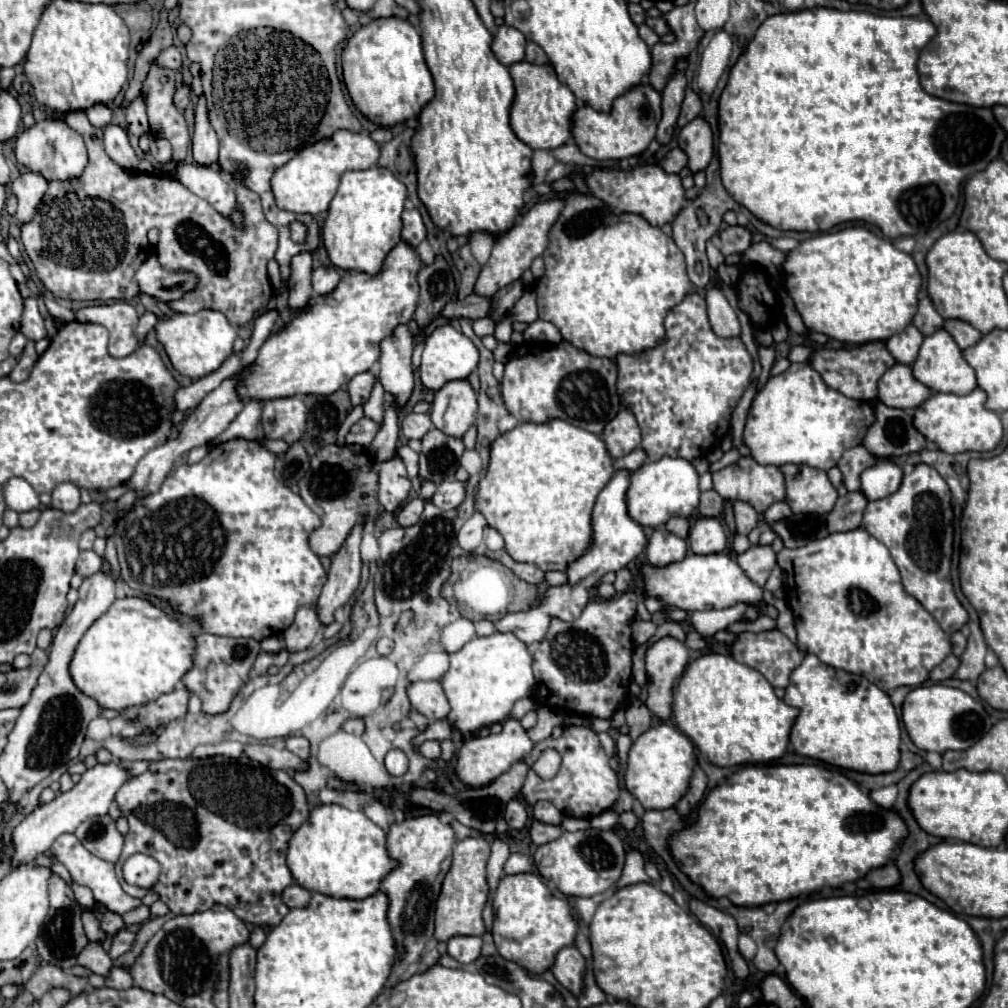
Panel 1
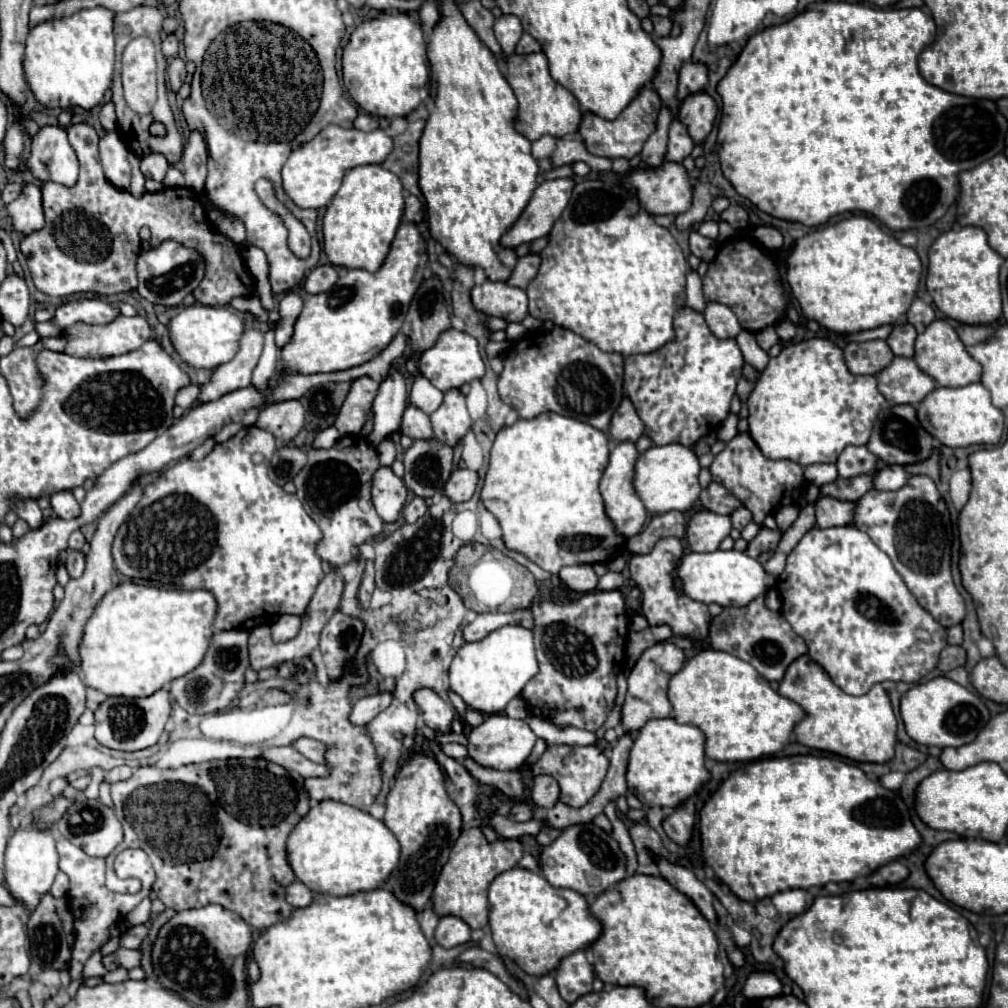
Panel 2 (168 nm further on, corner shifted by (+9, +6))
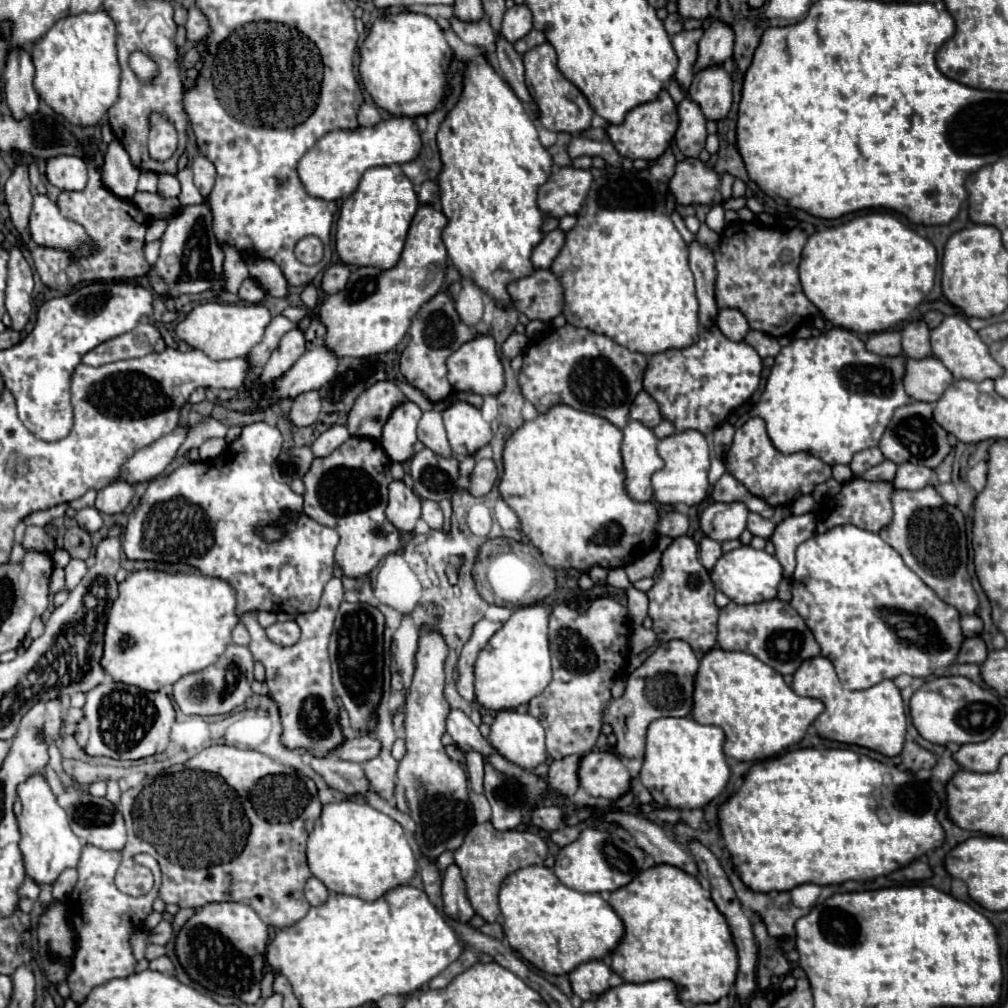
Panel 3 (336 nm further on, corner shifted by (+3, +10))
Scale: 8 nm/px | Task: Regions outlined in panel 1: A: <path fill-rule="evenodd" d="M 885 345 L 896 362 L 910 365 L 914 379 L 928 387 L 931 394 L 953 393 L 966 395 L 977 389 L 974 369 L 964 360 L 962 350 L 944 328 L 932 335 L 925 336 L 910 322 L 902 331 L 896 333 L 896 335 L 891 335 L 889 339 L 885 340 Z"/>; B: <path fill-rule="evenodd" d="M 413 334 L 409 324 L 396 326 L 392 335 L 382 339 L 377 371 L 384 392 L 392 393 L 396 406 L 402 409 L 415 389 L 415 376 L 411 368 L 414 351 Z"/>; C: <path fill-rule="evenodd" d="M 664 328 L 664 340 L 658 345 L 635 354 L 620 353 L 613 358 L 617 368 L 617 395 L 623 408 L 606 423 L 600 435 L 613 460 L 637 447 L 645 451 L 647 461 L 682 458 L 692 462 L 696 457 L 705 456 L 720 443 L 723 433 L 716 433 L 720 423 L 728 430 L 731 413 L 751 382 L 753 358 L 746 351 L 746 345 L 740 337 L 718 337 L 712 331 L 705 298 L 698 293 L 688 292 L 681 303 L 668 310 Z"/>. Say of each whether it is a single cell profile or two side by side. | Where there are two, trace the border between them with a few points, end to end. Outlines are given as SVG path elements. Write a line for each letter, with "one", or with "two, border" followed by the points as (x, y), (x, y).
A: two, border (925, 336), (922, 339), (917, 355), (909, 364)
B: one
C: two, border (623, 408), (625, 407), (632, 413), (639, 428), (640, 441), (638, 446)

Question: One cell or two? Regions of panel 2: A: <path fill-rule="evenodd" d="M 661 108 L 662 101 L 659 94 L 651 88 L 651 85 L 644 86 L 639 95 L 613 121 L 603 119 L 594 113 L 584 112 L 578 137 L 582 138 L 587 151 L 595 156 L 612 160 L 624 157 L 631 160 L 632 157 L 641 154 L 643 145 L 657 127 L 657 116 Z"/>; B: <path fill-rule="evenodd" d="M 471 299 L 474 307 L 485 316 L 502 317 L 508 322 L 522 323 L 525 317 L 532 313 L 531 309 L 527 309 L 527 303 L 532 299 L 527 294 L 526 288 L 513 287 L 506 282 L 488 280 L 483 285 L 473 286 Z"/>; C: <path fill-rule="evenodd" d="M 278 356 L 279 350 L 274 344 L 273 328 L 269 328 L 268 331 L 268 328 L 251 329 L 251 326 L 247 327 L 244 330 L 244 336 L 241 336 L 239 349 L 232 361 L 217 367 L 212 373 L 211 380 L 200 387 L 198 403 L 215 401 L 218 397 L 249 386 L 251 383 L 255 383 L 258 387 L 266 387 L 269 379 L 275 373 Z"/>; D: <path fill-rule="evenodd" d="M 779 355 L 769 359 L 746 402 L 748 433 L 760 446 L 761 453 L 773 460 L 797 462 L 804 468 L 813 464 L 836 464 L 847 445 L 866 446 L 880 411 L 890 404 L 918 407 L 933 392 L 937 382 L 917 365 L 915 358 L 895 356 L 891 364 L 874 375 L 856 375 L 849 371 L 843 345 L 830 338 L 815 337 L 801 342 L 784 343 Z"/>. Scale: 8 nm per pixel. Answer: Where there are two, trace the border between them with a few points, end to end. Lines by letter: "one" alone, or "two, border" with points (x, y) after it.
A: one
B: one
C: two, border (265, 329), (263, 332), (263, 348), (251, 374), (252, 382)
D: two, border (877, 374), (877, 387), (890, 403)

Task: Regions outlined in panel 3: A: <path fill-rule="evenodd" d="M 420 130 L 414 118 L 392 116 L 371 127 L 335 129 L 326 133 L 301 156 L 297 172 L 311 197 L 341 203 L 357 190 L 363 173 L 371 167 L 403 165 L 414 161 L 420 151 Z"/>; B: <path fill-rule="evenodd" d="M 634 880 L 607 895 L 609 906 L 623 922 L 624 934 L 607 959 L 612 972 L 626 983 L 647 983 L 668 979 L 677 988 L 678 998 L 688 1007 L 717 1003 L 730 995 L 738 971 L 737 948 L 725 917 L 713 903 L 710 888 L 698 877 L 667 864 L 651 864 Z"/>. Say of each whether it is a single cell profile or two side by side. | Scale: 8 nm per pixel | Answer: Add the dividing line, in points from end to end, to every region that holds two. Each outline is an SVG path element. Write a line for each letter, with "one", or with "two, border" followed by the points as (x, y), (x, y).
A: one
B: one

